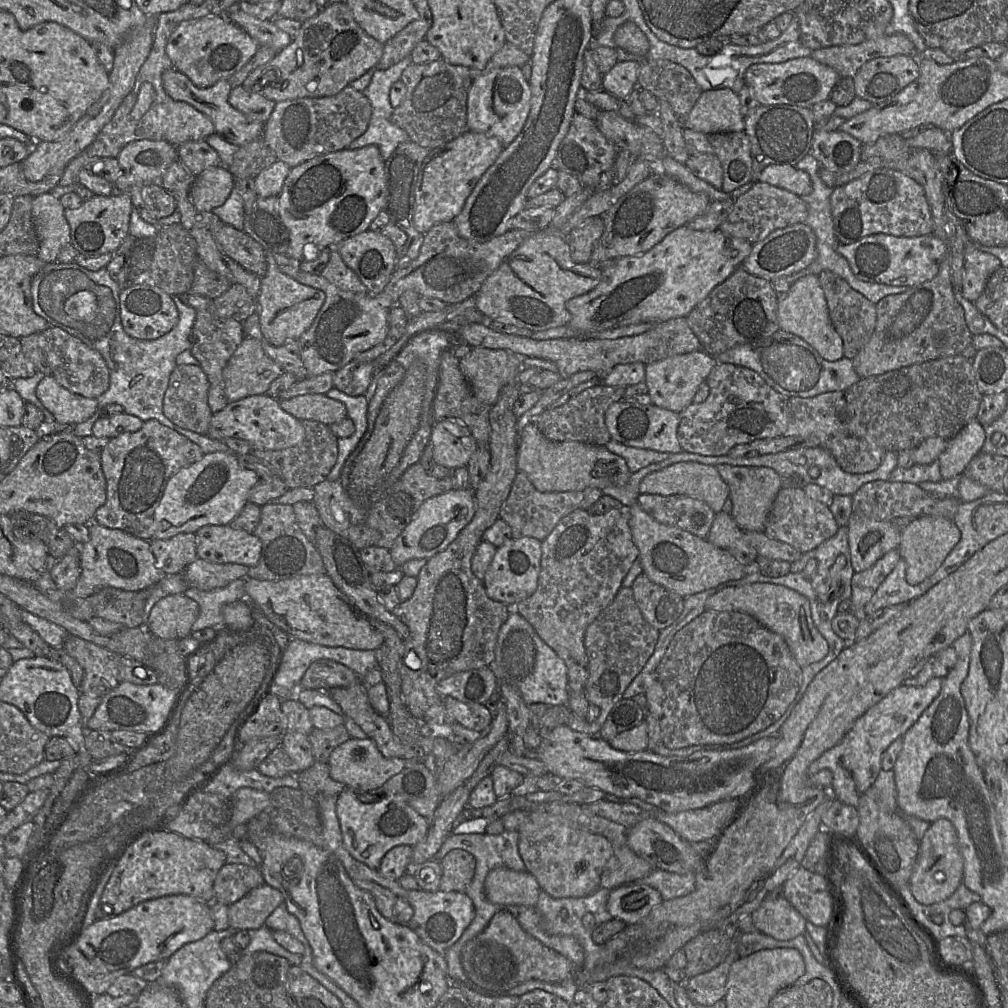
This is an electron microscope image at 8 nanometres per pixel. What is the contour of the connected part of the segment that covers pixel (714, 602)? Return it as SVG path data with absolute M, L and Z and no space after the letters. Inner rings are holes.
M769 583L728 587L709 597L705 603L705 610L741 611L751 615L764 627L785 640L801 668L822 660L828 654L828 643L812 621L808 599L787 587Z

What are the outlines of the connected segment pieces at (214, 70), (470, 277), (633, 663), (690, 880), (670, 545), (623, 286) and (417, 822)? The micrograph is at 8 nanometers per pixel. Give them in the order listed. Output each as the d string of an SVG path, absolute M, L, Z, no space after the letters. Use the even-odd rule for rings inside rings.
M226 15L203 17L181 22L170 34L166 53L173 68L187 76L194 85L206 88L221 79L229 79L255 55L259 44Z
M453 221L444 222L433 226L424 234L423 243L418 257L405 268L396 268L385 286L384 290L376 297L379 304L391 308L398 304L399 297L406 290L414 290L420 296L437 298L446 304L455 304L475 296L484 281L494 273L498 267L526 240L532 233L526 230L508 230L504 234L494 237L486 242L474 242L462 238Z
M621 587L613 601L588 626L584 636L589 673L585 697L589 704L600 709L600 715L595 722L588 723L571 712L566 725L587 735L600 732L615 704L623 699L624 691L653 654L658 637L659 631L644 619L638 608L632 587Z
M654 868L648 875L633 883L643 883L656 889L665 901L691 893L695 889L695 873L678 874Z
M638 503L630 507L629 526L633 541L639 550L643 573L654 583L681 597L714 588L724 582L740 580L748 568L729 552L717 548L707 539L699 538L677 527L659 523L648 515Z
M683 225L665 236L647 252L611 260L601 268L602 280L590 292L567 301L570 313L568 326L582 335L602 330L640 324L661 323L687 315L719 284L739 267L752 251L753 244L745 239L728 236L720 230L698 231Z
M345 787L336 799L336 815L340 824L343 844L355 860L365 864L370 869L378 870L382 858L390 849L399 845L413 847L420 842L427 834L429 821L400 798L386 797L372 803L363 803L358 798L359 792L362 791Z

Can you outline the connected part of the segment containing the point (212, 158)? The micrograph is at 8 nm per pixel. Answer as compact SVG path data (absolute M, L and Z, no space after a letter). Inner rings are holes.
M205 140L187 141L180 144L177 147L177 156L195 177L205 169L221 164L217 151Z

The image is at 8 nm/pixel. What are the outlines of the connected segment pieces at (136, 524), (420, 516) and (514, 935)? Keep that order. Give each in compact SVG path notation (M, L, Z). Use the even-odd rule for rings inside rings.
M155 419L144 422L137 432L125 432L111 438L101 451L101 467L107 482L107 499L94 515L94 522L110 529L119 529L147 541L153 539L154 513L169 479L181 468L200 461L205 454L186 436L164 426Z
M452 489L423 502L389 549L394 563L400 568L415 558L430 558L443 551L455 540L459 532L471 521L476 510L475 490Z
M507 910L496 913L486 928L467 942L461 952L461 964L470 987L482 994L504 993L529 980L574 981L576 971L581 968L527 933Z

